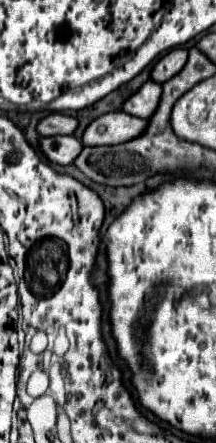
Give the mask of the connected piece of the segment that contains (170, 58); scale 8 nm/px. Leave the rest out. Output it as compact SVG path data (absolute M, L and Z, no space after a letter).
M178 47L178 49L172 49L170 53L166 53L152 69L152 81L156 83L164 83L168 81L170 77L174 77L176 73L182 71L182 67L186 65L188 61L188 49L184 47Z

